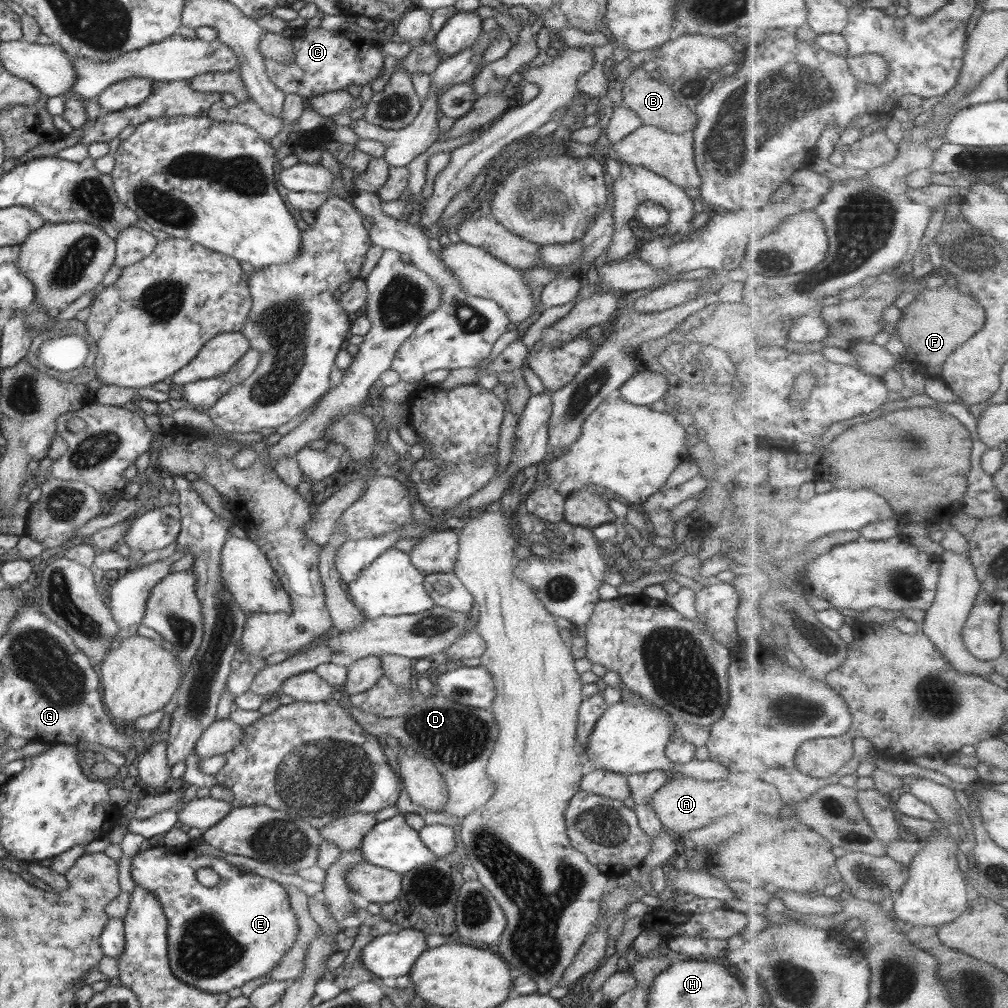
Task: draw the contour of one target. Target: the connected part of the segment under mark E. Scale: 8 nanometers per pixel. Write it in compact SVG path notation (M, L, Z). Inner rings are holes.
M190 841L184 845L178 846L158 844L144 851L139 851L138 854L132 857L130 874L135 884L151 892L158 899L158 902L160 902L163 908L165 917L167 918L167 955L169 956L169 965L172 974L184 984L199 988L200 991L212 994L228 993L232 988L241 987L243 984L246 984L246 982L254 980L254 978L260 978L260 976L266 976L269 972L272 972L272 969L282 960L282 957L294 946L299 931L299 920L294 909L291 907L289 895L283 885L275 880L270 880L270 878L264 878L263 876L258 876L258 874L252 874L251 872L244 872L237 866L228 864L219 856L202 854L195 849L196 846L197 844ZM198 868L212 868L214 872L219 874L219 882L214 887L206 887L199 884L198 879L196 879L196 870L198 870Z

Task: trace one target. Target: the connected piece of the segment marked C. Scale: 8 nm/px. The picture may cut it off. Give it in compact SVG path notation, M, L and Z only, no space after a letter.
M317 27L291 39L296 59L290 65L280 64L264 56L266 76L284 94L298 94L302 98L322 96L327 92L347 91L349 85L363 86L384 74L386 55L372 39L362 39L348 30L332 31Z

